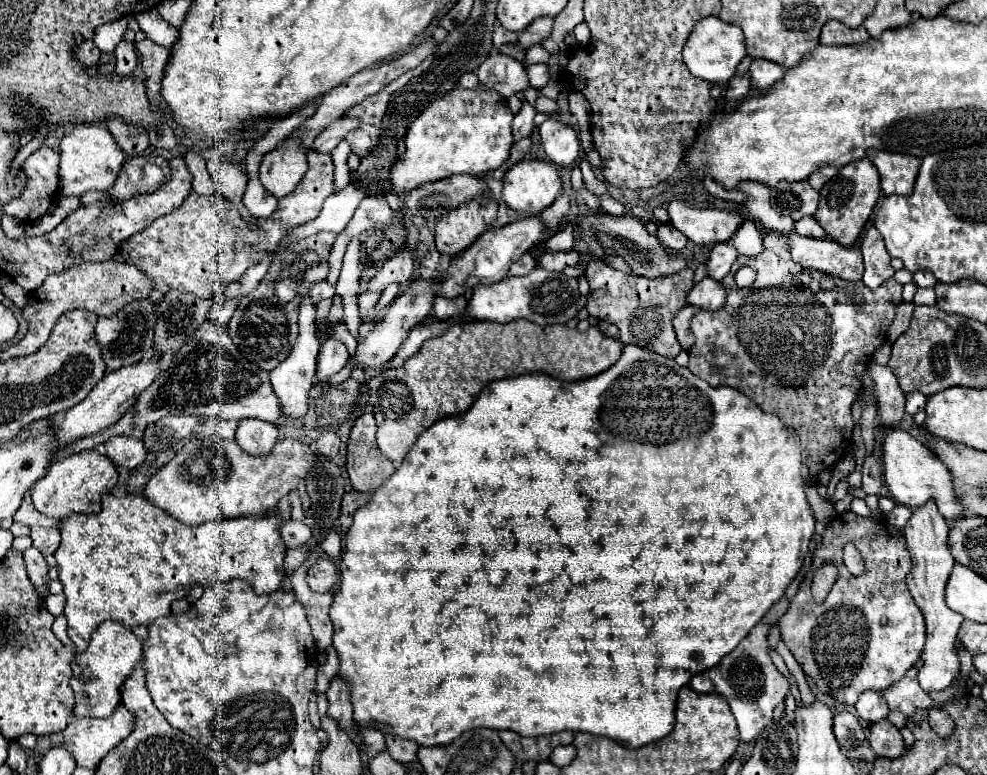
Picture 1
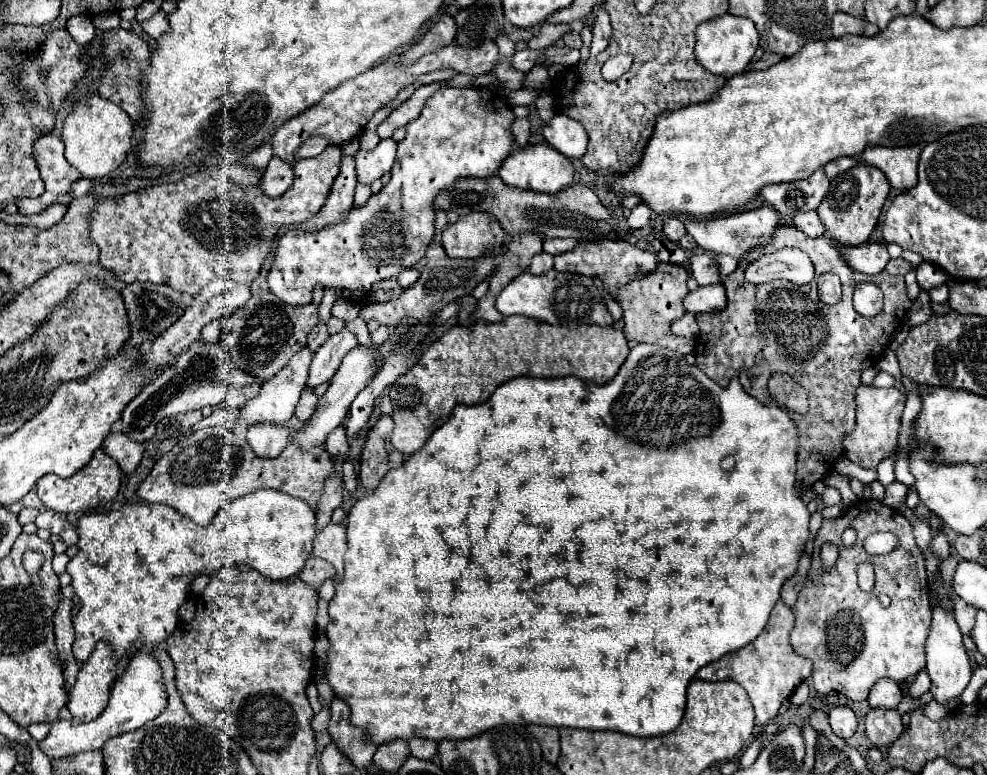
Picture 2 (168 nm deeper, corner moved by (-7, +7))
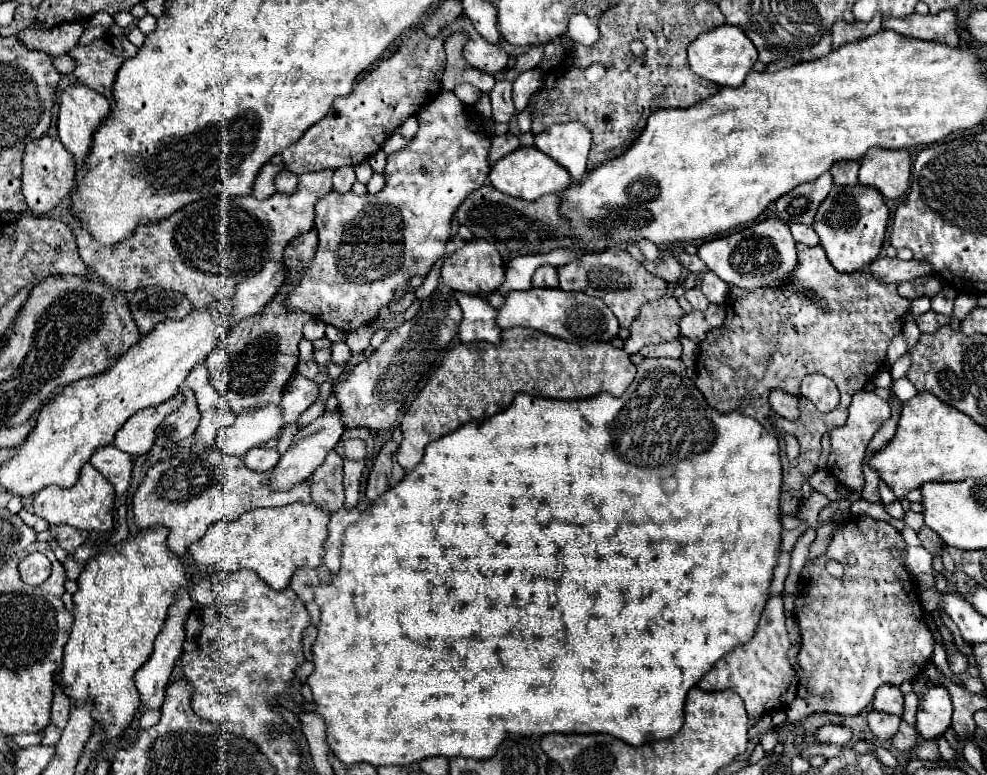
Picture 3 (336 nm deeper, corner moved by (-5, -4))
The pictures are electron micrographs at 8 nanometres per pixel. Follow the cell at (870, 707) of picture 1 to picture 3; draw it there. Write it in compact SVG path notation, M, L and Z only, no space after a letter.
M893 685L879 687L877 693L875 693L875 699L873 699L873 709L901 715L903 713L903 695L901 695L901 691Z

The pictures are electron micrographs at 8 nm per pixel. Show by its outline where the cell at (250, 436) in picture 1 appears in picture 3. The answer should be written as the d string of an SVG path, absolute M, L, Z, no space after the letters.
M255 447L249 449L245 455L245 465L253 471L271 471L279 461L277 449L267 449L267 447Z

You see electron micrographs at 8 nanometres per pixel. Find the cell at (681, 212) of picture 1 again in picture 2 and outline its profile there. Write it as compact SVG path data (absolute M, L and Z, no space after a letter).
M761 206L755 208L751 212L741 212L741 214L731 214L731 216L723 216L723 218L713 218L713 220L705 220L705 222L695 222L689 220L685 222L689 236L693 236L693 240L711 254L729 254L737 260L747 258L747 254L755 248L767 246L773 242L773 234L775 230L781 226L781 218L779 214L771 208L771 206Z

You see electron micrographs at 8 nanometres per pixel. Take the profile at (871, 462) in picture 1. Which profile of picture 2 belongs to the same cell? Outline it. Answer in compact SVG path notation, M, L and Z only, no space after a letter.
M857 388L857 422L855 428L843 436L843 450L851 462L861 468L875 468L883 458L895 452L905 400L907 398L899 392L899 388Z

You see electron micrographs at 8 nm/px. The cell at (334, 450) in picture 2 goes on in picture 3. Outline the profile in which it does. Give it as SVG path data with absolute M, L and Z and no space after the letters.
M329 451L325 461L311 475L309 483L311 483L311 497L317 507L321 507L329 515L341 509L345 501L341 455L337 451Z

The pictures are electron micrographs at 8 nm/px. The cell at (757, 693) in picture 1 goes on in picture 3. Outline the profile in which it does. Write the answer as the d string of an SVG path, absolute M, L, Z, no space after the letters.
M775 595L765 605L755 639L749 645L737 647L733 653L719 659L711 667L711 671L703 675L703 679L699 681L697 687L703 691L733 689L743 699L751 723L757 723L765 713L775 711L775 709L783 709L797 697L799 677L797 677L795 669L791 667L789 659L785 659L781 653L787 647L791 647L791 643L787 639L787 629L785 629L783 599L781 599L781 595Z

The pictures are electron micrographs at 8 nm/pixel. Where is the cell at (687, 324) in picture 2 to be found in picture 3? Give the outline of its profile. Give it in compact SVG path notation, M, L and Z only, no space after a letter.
M679 335L673 341L667 343L659 343L659 345L647 345L641 349L643 357L671 357L671 359L679 359L681 357L681 339L683 335Z

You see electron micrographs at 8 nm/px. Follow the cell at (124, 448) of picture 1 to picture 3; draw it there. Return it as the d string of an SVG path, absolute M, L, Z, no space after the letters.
M105 445L93 453L91 463L105 475L107 481L111 481L117 497L123 497L129 487L131 471L133 471L131 455L127 455L125 451L119 451L113 445Z

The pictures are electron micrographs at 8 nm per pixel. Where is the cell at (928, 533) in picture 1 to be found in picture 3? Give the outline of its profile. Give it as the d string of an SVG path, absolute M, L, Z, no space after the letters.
M933 687L923 705L921 711L917 711L917 733L925 739L933 739L945 733L945 729L951 725L951 695L945 687Z

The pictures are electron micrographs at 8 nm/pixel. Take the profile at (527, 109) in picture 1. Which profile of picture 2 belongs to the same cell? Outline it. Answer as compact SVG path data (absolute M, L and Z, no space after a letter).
M519 118L511 124L511 134L519 146L527 146L529 140L529 118Z

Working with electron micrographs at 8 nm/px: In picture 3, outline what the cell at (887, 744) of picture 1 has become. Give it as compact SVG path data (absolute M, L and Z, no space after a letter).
M869 711L867 723L869 723L869 729L871 729L875 739L889 741L899 729L901 717L899 715L889 715L889 713L879 713L879 711Z

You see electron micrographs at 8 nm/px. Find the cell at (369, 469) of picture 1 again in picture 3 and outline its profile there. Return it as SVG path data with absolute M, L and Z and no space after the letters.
M389 439L381 447L381 451L379 451L379 455L371 467L369 479L367 479L365 495L369 501L375 501L379 495L383 495L387 489L391 489L391 483L395 485L405 475L405 471L401 467L395 469L395 465L393 465L393 455L397 453L397 447L399 445L393 439Z

